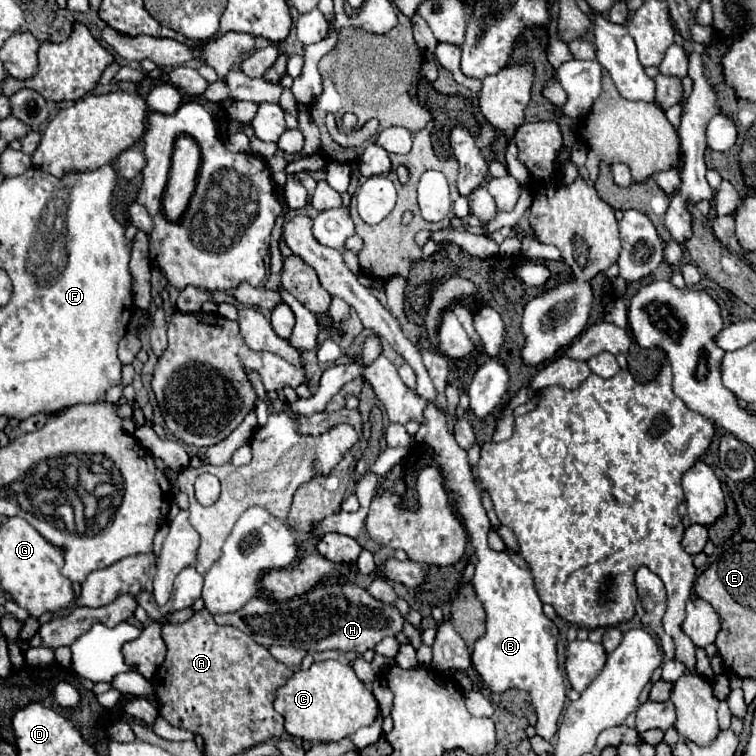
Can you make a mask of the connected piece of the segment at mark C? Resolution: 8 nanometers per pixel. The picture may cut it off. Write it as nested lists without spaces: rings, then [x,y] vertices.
[[[345,661],[313,663],[307,671],[295,671],[293,677],[275,691],[275,709],[285,717],[285,731],[307,741],[341,741],[359,727],[371,725],[379,715],[379,703],[371,689],[357,679]]]

